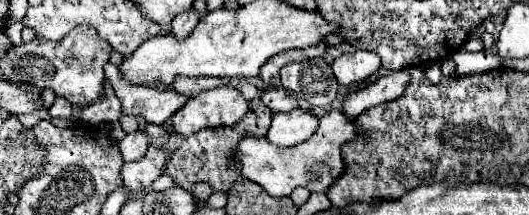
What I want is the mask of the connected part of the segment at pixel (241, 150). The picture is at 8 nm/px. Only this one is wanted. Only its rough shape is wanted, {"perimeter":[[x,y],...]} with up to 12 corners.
{"perimeter":[[333,110],[291,148],[245,138],[241,174],[269,196],[327,192],[355,122]]}

